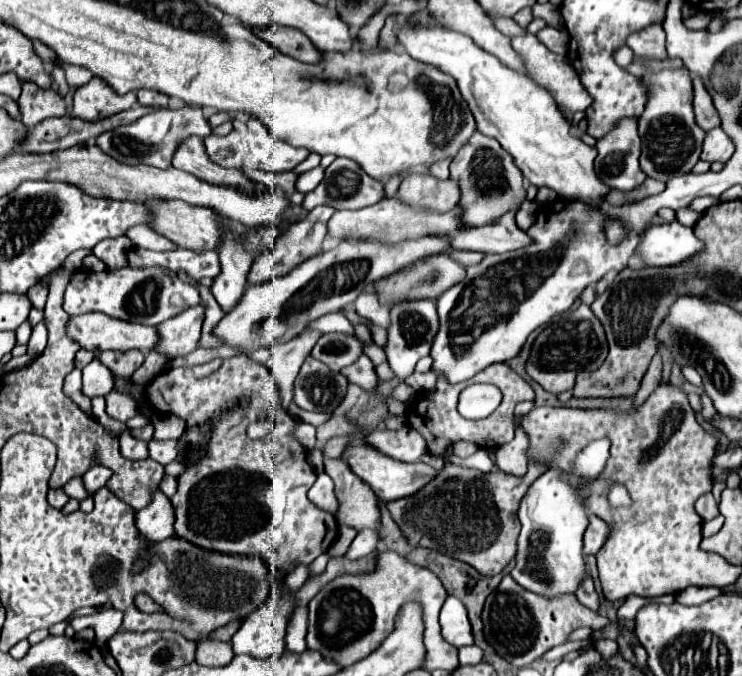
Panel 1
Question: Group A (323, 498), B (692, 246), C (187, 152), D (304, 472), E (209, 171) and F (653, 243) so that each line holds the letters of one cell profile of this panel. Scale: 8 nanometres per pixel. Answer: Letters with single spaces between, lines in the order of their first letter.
A
B F
C E
D

